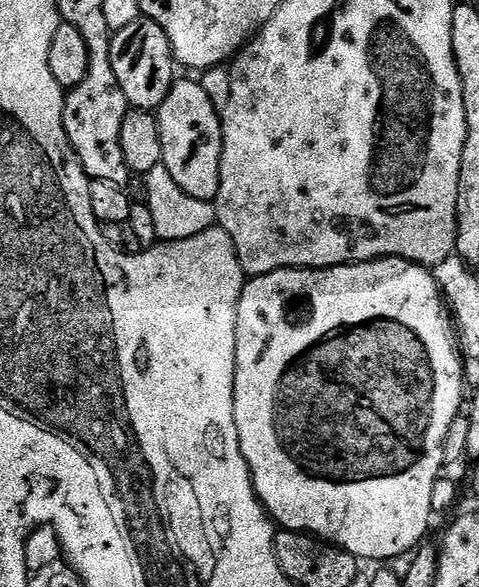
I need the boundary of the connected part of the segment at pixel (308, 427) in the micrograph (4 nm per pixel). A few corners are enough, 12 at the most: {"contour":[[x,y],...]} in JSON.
{"contour":[[406,259],[254,275],[235,429],[278,528],[408,556],[462,356]]}

